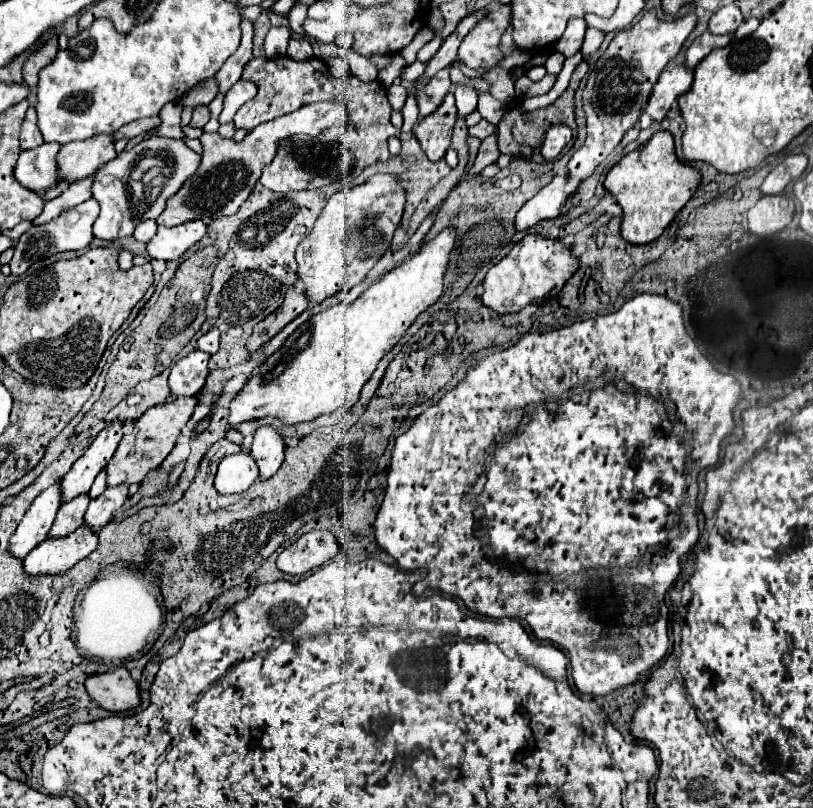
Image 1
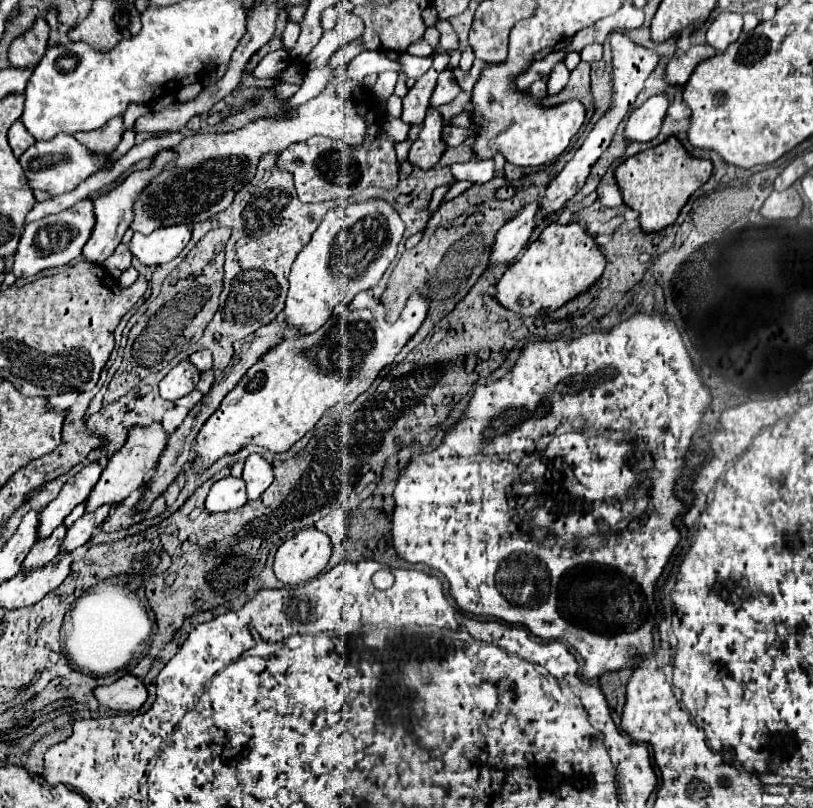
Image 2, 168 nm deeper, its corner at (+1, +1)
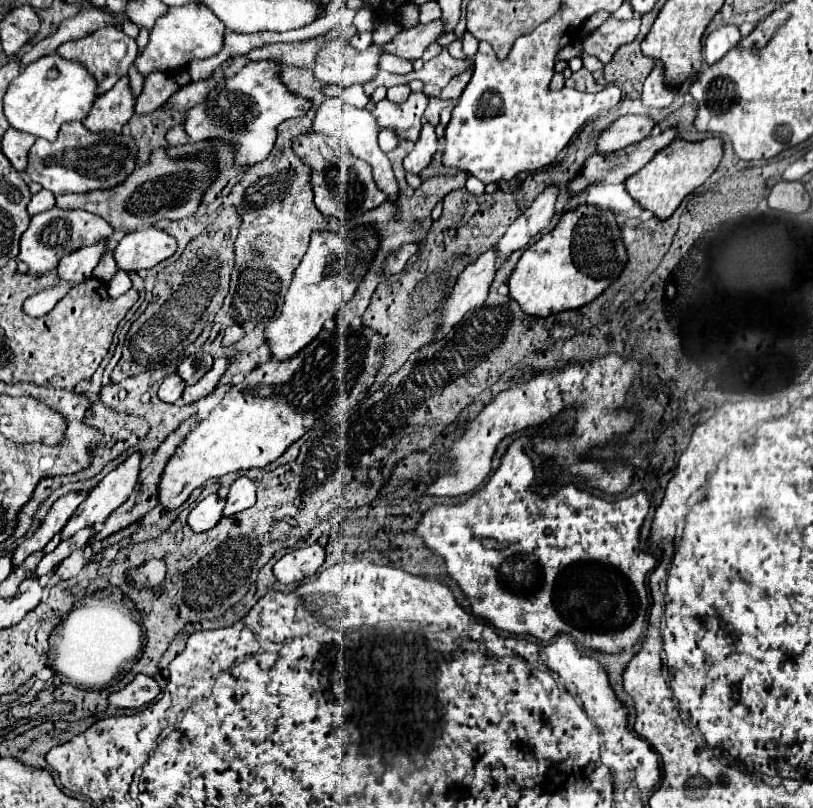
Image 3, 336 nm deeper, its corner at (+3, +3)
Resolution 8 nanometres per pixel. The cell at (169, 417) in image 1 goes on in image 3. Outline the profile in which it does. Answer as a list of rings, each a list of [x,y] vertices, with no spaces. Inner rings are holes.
[[[131,455],[117,469],[105,475],[103,481],[85,497],[85,501],[61,529],[61,541],[73,537],[79,529],[103,523],[121,503],[125,503],[137,483],[139,463],[141,455]]]

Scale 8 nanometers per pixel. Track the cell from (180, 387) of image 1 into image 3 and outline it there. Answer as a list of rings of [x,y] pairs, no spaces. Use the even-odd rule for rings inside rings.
[[[173,373],[173,375],[169,375],[169,377],[163,379],[157,395],[165,403],[177,403],[181,399],[181,395],[183,395],[183,389],[185,389],[185,383],[181,381],[179,375]]]

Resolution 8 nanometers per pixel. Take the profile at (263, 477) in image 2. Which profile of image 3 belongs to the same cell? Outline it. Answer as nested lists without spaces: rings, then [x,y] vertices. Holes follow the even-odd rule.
[[[239,477],[231,485],[231,489],[229,489],[223,515],[225,517],[231,517],[235,513],[241,513],[241,511],[253,507],[255,505],[255,487],[257,487],[255,481],[247,479],[247,477]]]

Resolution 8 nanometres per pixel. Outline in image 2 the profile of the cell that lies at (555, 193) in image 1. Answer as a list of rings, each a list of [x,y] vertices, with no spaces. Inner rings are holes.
[[[533,201],[517,217],[507,221],[499,229],[495,237],[493,253],[491,253],[491,263],[513,263],[515,261],[515,255],[529,243],[529,237],[535,229],[537,215],[539,215],[539,201]]]

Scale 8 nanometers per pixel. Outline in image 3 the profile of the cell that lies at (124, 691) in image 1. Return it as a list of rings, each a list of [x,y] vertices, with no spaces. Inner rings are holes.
[[[137,675],[127,687],[109,695],[109,703],[121,709],[139,709],[159,695],[159,685],[149,675]]]

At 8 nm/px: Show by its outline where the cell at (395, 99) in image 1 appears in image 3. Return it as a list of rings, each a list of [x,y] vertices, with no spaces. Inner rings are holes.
[[[381,61],[379,67],[381,67],[383,71],[397,73],[397,75],[405,75],[405,73],[411,73],[411,71],[413,71],[411,61]]]

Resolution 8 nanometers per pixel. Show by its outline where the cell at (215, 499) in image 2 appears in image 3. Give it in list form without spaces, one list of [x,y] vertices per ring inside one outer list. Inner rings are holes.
[[[213,493],[213,495],[205,497],[201,503],[197,503],[197,505],[191,509],[191,513],[189,513],[189,517],[187,517],[187,525],[189,525],[191,531],[195,531],[195,533],[209,531],[209,529],[213,529],[213,527],[219,523],[219,519],[221,519],[221,515],[223,515],[223,507],[225,507],[225,501],[219,499],[219,497]]]

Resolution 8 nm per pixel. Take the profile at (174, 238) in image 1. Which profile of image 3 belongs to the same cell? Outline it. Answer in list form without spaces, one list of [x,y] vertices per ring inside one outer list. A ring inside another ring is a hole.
[[[147,227],[125,235],[113,249],[113,257],[119,271],[131,273],[139,269],[151,269],[157,263],[169,259],[177,249],[177,241],[161,229]]]

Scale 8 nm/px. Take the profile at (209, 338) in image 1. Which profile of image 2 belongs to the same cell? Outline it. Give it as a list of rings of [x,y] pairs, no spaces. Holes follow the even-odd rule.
[[[199,349],[199,351],[191,353],[191,355],[189,355],[189,361],[191,361],[199,371],[209,371],[211,365],[213,365],[211,351],[209,351],[209,349]]]

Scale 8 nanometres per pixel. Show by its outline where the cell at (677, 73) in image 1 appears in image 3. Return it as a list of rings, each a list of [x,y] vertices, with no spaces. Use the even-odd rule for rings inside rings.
[[[625,115],[607,125],[599,135],[597,135],[597,153],[613,153],[619,151],[627,145],[639,143],[645,137],[651,135],[653,129],[653,119],[643,117],[643,115]]]

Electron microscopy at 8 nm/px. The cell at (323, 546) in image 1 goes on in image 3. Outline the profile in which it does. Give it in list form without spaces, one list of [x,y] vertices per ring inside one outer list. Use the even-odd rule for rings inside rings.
[[[309,545],[303,549],[295,549],[293,553],[287,553],[285,557],[281,557],[275,567],[273,573],[277,577],[279,583],[295,583],[301,581],[305,577],[311,577],[317,573],[317,569],[323,565],[325,561],[325,551],[321,545]]]

